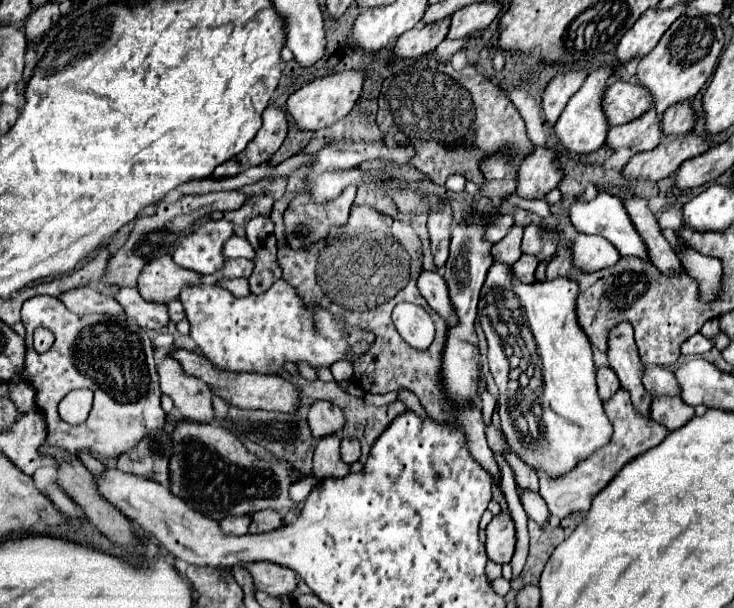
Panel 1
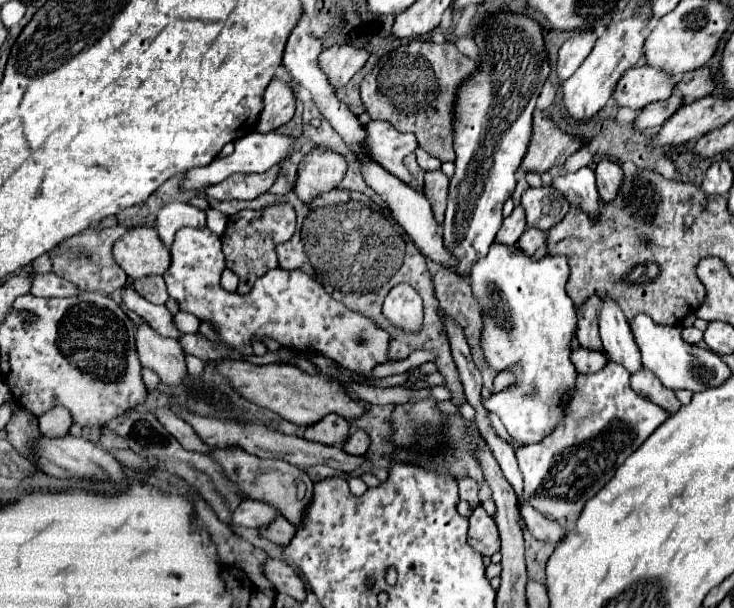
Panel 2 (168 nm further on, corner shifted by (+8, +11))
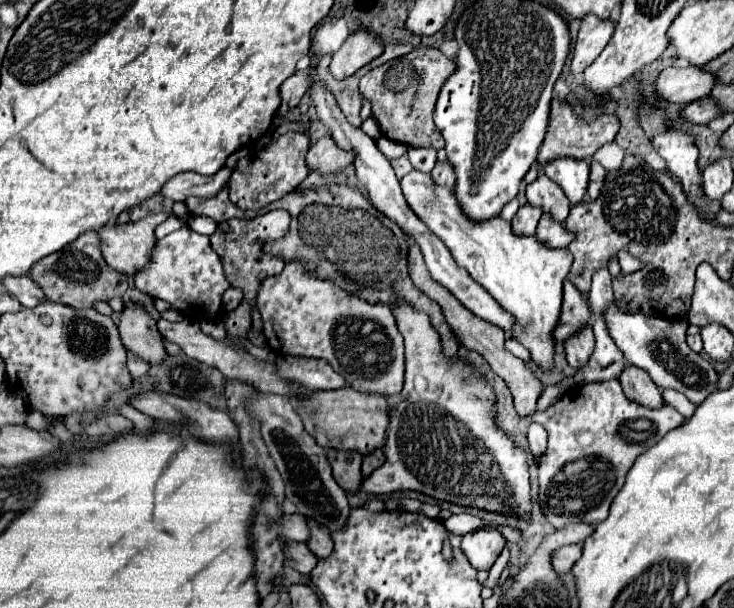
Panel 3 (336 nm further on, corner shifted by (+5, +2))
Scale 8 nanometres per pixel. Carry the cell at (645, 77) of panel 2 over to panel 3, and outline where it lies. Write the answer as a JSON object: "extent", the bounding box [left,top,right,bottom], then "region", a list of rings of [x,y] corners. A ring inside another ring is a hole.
{"extent":[656,66,718,104],"region":[[[670,66],[656,80],[656,92],[670,102],[690,104],[710,96],[718,80],[712,72],[696,66]]]}

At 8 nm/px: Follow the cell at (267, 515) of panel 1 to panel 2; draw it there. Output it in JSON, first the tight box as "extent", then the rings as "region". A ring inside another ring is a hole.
{"extent":[259,515,295,545],"region":[[[277,515],[267,527],[259,529],[259,533],[277,545],[287,545],[295,533],[295,525],[291,525],[283,515]]]}

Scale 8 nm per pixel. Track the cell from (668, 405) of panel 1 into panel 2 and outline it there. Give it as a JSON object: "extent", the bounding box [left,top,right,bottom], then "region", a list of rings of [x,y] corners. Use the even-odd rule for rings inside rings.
{"extent":[631,369,681,415],"region":[[[641,369],[639,373],[631,375],[631,389],[635,393],[639,393],[641,397],[649,399],[651,403],[667,409],[669,415],[677,413],[677,409],[681,407],[679,399],[675,397],[675,391],[663,387],[661,381],[651,371],[647,371],[647,369]]]}

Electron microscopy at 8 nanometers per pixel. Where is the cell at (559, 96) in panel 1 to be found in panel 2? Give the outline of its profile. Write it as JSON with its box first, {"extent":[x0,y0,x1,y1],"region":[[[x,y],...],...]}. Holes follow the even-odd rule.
{"extent":[557,31,597,81],"region":[[[589,31],[589,33],[575,33],[569,41],[563,43],[563,47],[559,49],[559,57],[557,57],[557,79],[559,81],[569,79],[579,69],[579,65],[591,53],[595,41],[597,41],[597,35]]]}

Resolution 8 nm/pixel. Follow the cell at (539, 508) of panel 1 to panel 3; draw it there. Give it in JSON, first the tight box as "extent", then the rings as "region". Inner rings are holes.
{"extent":[552,544,582,574],"region":[[[572,544],[572,546],[564,546],[560,550],[556,550],[552,564],[554,570],[560,574],[572,574],[572,566],[574,562],[578,562],[578,558],[582,556],[582,544]]]}

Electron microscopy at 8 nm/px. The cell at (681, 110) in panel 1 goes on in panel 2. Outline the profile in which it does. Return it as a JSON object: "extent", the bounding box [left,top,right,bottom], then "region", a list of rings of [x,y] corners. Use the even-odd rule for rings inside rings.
{"extent":[675,67,715,105],"region":[[[707,67],[689,71],[689,73],[681,75],[681,77],[683,79],[679,83],[675,83],[675,91],[681,93],[683,105],[687,105],[691,101],[699,101],[705,95],[711,95],[711,91],[715,89],[715,83],[713,83]]]}

